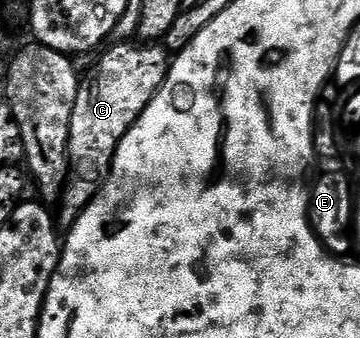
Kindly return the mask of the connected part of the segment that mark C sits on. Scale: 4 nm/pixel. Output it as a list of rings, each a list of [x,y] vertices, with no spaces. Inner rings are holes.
[[[152,41],[135,42],[105,46],[95,56],[96,64],[83,72],[74,113],[70,117],[68,176],[54,207],[54,218],[61,228],[71,229],[78,217],[82,217],[86,205],[94,201],[100,186],[112,172],[112,162],[122,137],[126,137],[134,121],[138,121],[146,105],[150,105],[168,74],[170,55],[163,46]]]

